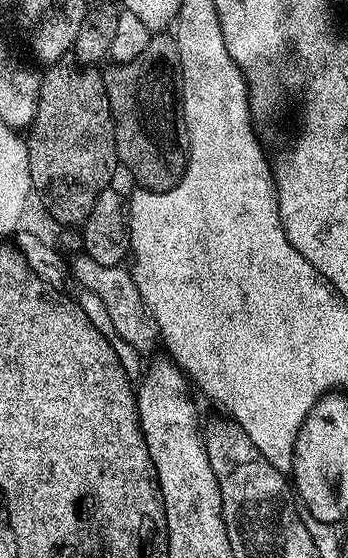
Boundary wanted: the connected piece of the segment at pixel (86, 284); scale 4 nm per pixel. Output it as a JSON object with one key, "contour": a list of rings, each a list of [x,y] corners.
{"contour":[[[75,253],[69,263],[70,273],[75,283],[79,282],[82,290],[92,292],[100,296],[100,301],[104,303],[104,309],[108,312],[108,317],[112,319],[112,324],[116,327],[116,333],[123,340],[128,340],[132,348],[136,348],[142,355],[149,355],[149,350],[159,345],[160,335],[158,325],[151,319],[144,300],[140,296],[140,288],[136,288],[133,273],[125,265],[109,266],[100,264],[97,260],[92,260],[86,253]]]}

